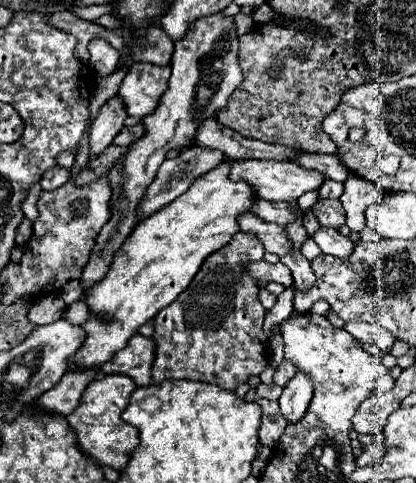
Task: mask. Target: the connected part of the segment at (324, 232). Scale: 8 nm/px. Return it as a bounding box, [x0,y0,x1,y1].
[313,228,355,258]

